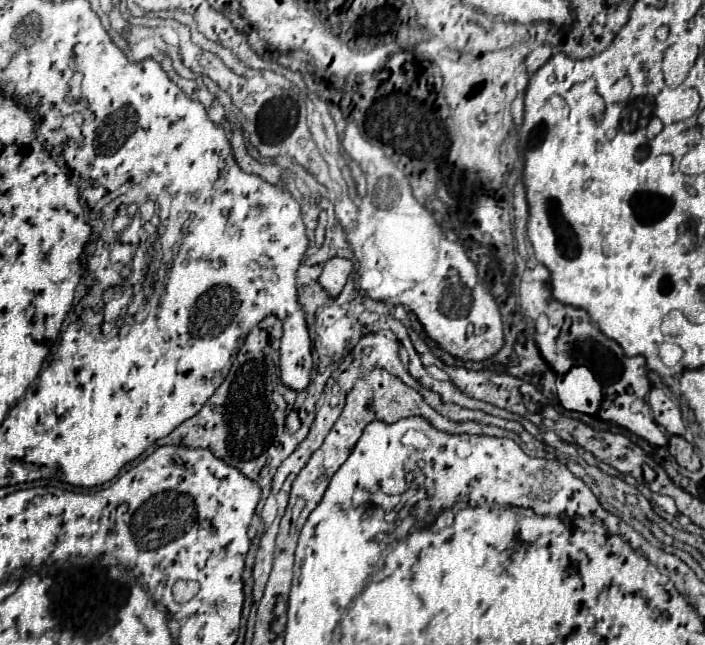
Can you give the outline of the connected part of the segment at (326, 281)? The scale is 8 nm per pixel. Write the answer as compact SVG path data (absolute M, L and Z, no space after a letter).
M334 257L334 259L326 261L318 283L324 287L324 291L330 297L338 297L346 285L346 281L348 281L348 275L352 273L352 269L354 269L352 261L342 259L342 257Z

